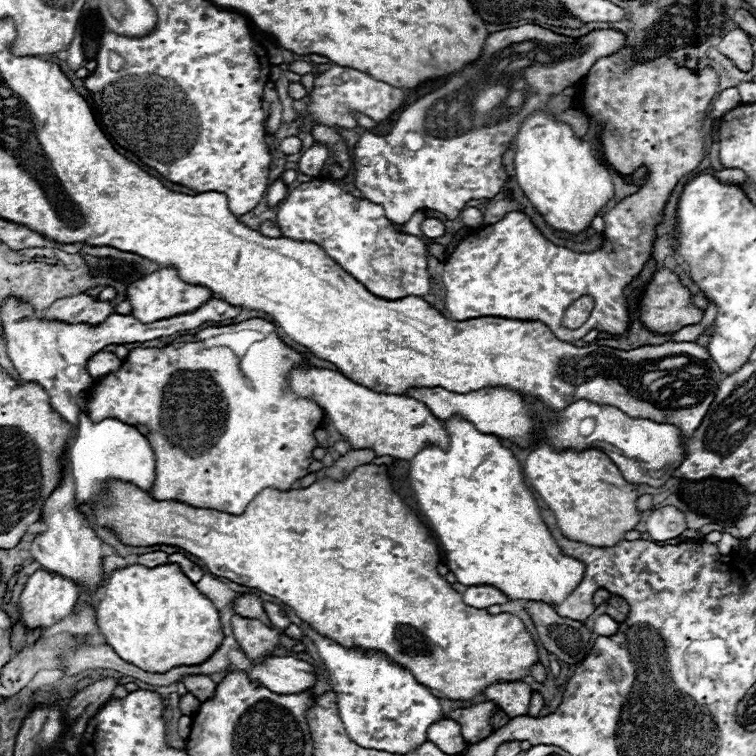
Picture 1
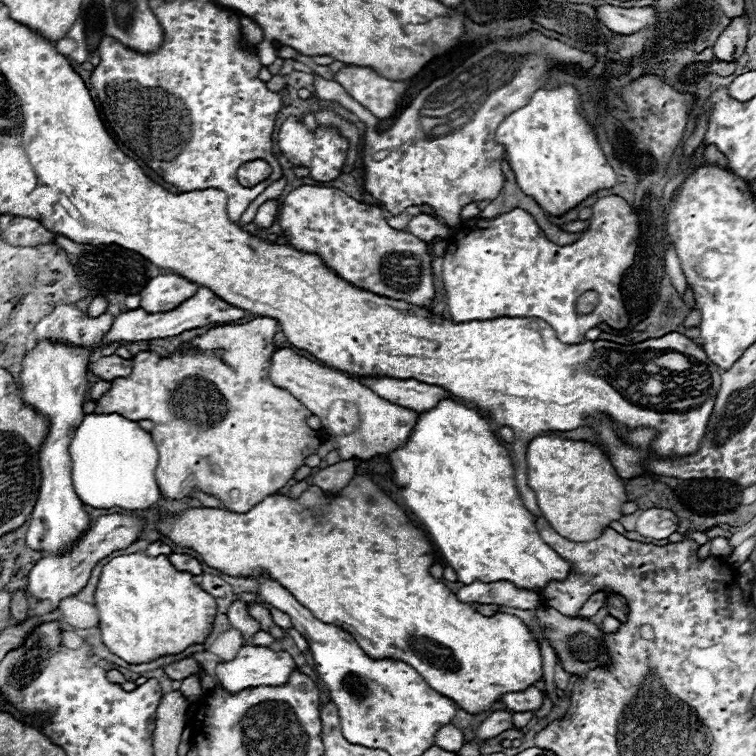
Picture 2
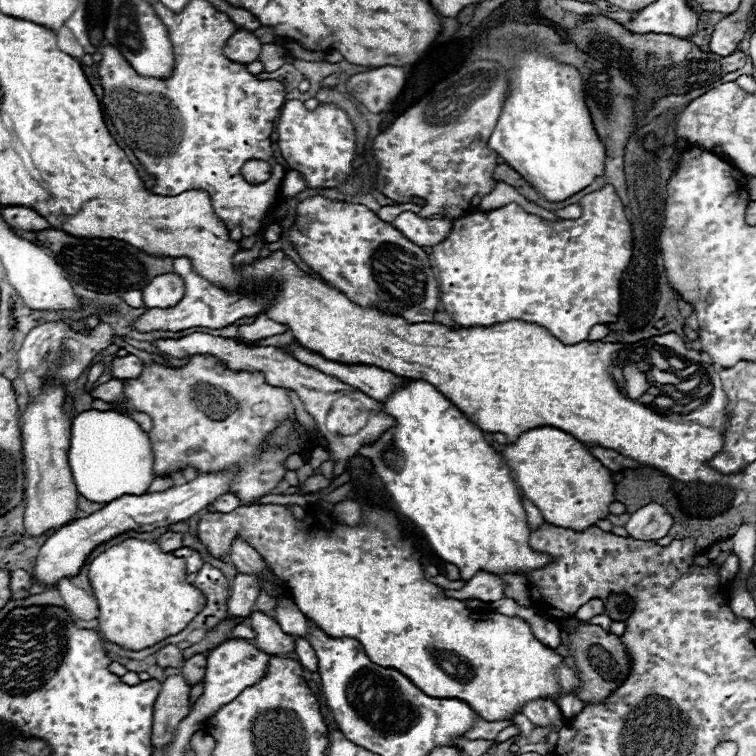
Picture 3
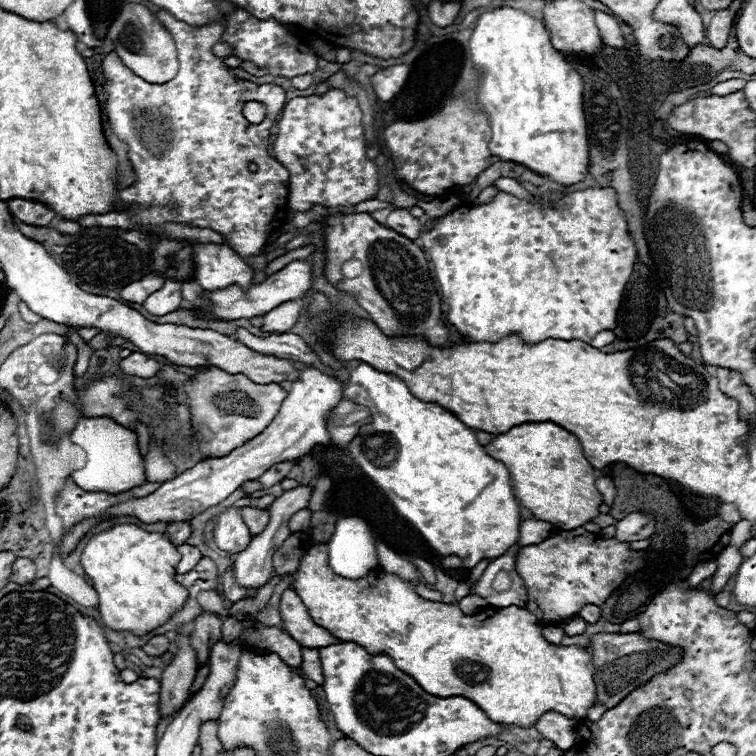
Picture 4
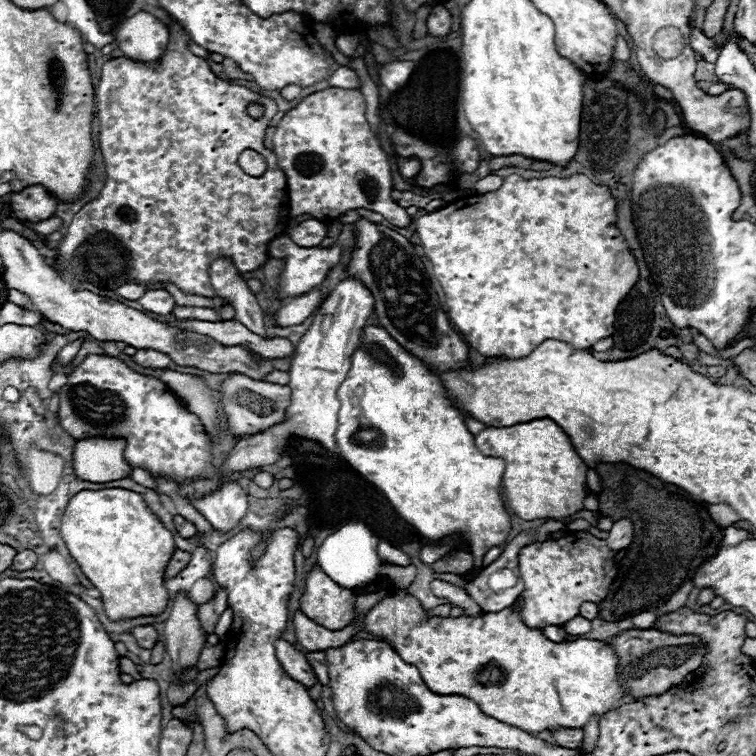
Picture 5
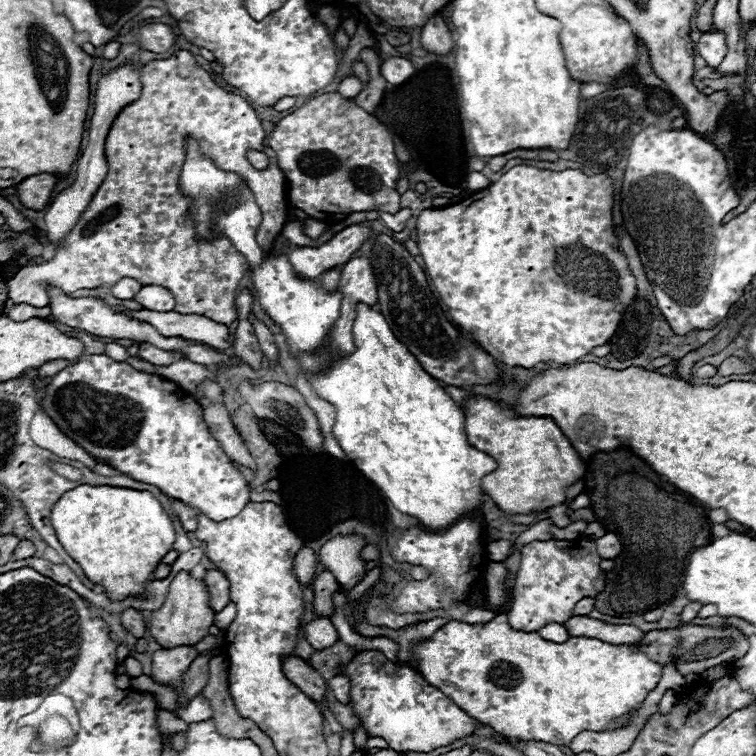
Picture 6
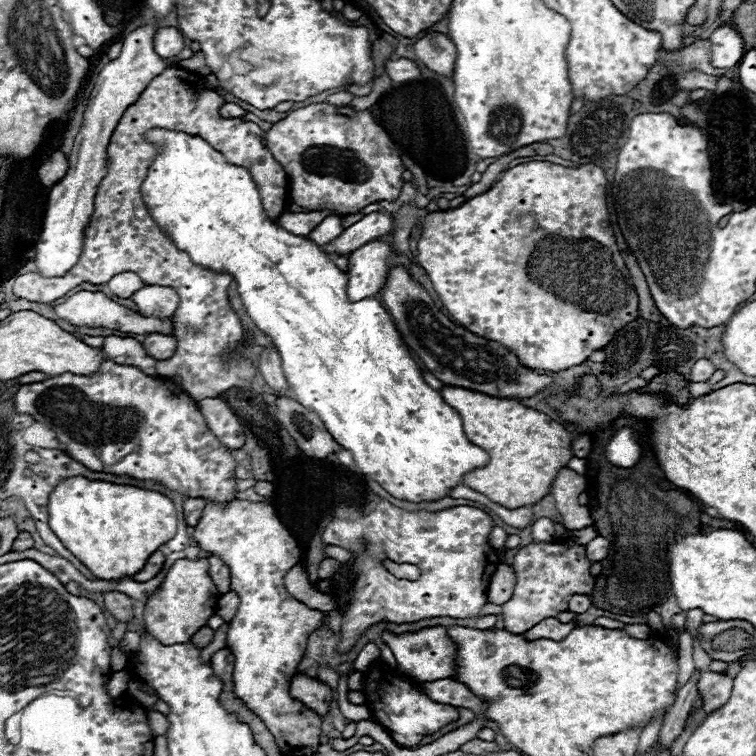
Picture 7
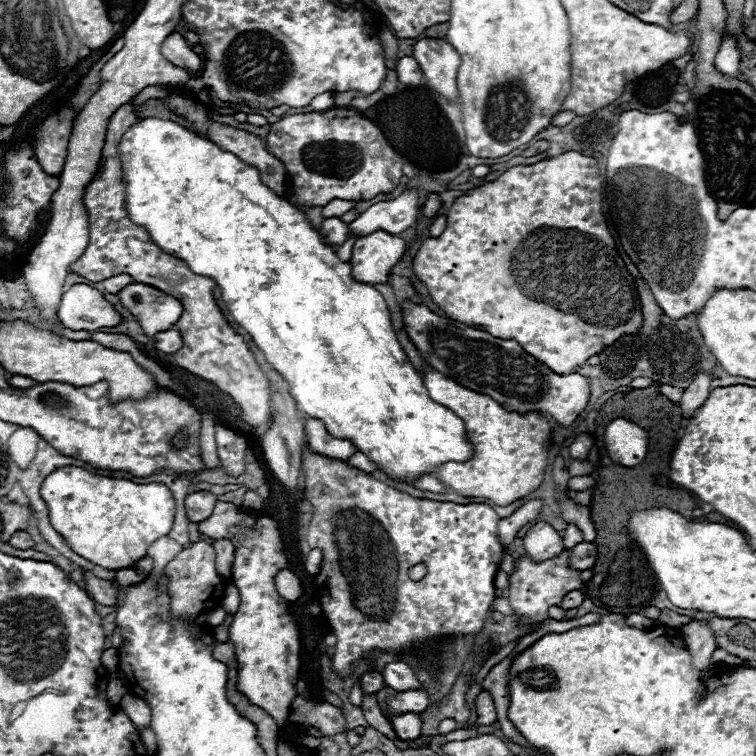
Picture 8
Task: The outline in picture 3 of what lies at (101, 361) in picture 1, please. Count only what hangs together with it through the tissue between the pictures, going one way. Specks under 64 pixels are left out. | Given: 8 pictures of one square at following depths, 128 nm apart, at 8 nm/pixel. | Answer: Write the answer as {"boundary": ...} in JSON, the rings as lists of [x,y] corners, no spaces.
{"boundary":[[[128,354],[124,358],[114,358],[112,366],[110,366],[110,374],[112,378],[118,380],[126,380],[126,378],[138,378],[142,372],[142,360]]]}

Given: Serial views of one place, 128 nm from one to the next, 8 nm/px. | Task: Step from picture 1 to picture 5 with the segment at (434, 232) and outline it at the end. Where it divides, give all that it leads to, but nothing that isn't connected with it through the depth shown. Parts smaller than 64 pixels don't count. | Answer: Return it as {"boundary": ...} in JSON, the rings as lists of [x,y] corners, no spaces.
{"boundary":[[[326,88],[306,96],[276,126],[272,150],[288,178],[290,214],[310,214],[318,220],[338,218],[348,210],[366,208],[382,214],[390,224],[408,228],[412,216],[392,202],[392,174],[386,152],[368,126],[366,104],[358,90]]]}

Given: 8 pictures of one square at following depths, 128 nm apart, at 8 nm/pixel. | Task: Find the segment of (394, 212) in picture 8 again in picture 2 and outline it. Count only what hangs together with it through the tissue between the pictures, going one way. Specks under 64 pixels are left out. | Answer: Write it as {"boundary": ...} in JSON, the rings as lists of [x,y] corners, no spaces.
{"boundary":[[[200,286],[200,290],[190,300],[186,300],[184,304],[180,304],[178,308],[174,308],[170,312],[146,314],[142,308],[136,308],[136,310],[128,310],[128,312],[118,314],[114,318],[114,324],[112,324],[110,332],[104,336],[102,342],[112,344],[112,342],[140,342],[140,340],[172,338],[172,336],[178,336],[178,334],[182,334],[186,330],[192,330],[192,328],[202,328],[202,326],[210,326],[210,324],[224,324],[224,322],[230,322],[230,320],[238,320],[242,316],[246,316],[246,310],[224,302],[212,290]]]}

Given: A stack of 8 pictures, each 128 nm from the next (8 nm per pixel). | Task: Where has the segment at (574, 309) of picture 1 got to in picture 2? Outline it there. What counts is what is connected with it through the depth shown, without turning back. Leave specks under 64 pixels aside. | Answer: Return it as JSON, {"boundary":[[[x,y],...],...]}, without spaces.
{"boundary":[[[588,290],[588,292],[584,292],[584,294],[578,298],[578,302],[576,302],[576,312],[578,312],[578,314],[590,314],[590,312],[596,308],[596,304],[598,304],[598,294],[592,292],[592,290]]]}

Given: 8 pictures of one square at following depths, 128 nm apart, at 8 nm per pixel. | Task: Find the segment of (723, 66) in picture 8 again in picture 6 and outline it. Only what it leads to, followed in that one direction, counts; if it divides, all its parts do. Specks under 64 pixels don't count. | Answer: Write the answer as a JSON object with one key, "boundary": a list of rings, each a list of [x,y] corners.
{"boundary":[[[704,32],[702,36],[700,36],[700,40],[698,40],[698,44],[696,44],[696,48],[698,48],[698,54],[706,60],[706,64],[708,66],[712,66],[712,68],[716,68],[720,62],[722,62],[722,58],[726,56],[726,38],[724,38],[724,34],[720,34],[720,32]]]}

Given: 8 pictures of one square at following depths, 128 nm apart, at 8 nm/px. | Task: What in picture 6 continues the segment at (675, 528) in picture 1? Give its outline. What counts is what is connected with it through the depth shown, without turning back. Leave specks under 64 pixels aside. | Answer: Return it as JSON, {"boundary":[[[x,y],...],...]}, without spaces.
{"boundary":[[[608,532],[596,540],[596,546],[598,546],[598,554],[602,558],[616,558],[622,550],[622,540],[614,532]]]}

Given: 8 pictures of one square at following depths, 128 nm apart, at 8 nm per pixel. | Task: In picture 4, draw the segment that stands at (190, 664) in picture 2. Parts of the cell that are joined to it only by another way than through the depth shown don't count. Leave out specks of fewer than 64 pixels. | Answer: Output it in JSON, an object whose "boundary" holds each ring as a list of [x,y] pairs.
{"boundary":[[[154,636],[150,638],[150,642],[144,646],[144,652],[148,656],[162,656],[164,652],[168,652],[170,648],[170,640],[166,636]]]}

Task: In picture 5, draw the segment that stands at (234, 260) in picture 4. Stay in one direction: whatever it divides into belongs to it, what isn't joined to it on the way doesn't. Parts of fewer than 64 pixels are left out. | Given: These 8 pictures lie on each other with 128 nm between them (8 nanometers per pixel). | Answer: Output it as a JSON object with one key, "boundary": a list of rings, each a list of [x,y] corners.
{"boundary":[[[218,258],[210,264],[210,282],[216,290],[216,296],[232,302],[238,322],[262,338],[268,336],[264,312],[230,258]]]}

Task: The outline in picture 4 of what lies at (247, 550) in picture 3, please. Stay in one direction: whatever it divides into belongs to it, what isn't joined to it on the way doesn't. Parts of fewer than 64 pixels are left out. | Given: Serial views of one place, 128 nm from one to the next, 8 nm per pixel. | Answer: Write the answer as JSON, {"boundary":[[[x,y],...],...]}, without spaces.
{"boundary":[[[230,506],[222,514],[218,514],[218,522],[214,528],[214,542],[220,550],[240,554],[250,544],[250,530],[244,520],[238,516],[238,508]]]}

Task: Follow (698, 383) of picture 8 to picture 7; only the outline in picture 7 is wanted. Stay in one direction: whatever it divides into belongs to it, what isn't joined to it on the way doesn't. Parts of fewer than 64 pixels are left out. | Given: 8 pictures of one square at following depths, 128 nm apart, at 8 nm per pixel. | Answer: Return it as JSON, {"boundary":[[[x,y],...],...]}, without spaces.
{"boundary":[[[698,360],[692,368],[692,376],[690,376],[690,382],[706,382],[712,374],[716,372],[714,364],[708,362],[708,360]]]}

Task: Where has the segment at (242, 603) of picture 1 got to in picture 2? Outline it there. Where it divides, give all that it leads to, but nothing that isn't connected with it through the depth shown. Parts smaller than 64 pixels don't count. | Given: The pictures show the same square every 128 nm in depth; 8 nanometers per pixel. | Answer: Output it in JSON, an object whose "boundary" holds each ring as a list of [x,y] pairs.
{"boundary":[[[258,602],[248,604],[248,614],[250,614],[254,620],[258,620],[258,622],[262,624],[262,630],[264,630],[264,632],[272,634],[276,640],[282,640],[284,630],[282,630],[282,628],[278,628],[278,626],[272,622],[270,612],[268,612],[268,610],[266,610],[262,604],[258,604]]]}

